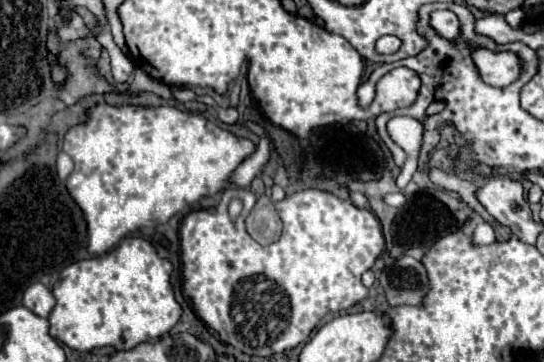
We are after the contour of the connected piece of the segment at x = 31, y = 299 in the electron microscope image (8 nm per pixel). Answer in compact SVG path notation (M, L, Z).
M33 283L31 287L27 287L27 291L23 295L23 305L29 311L33 311L35 315L47 317L55 305L55 297L43 283Z

